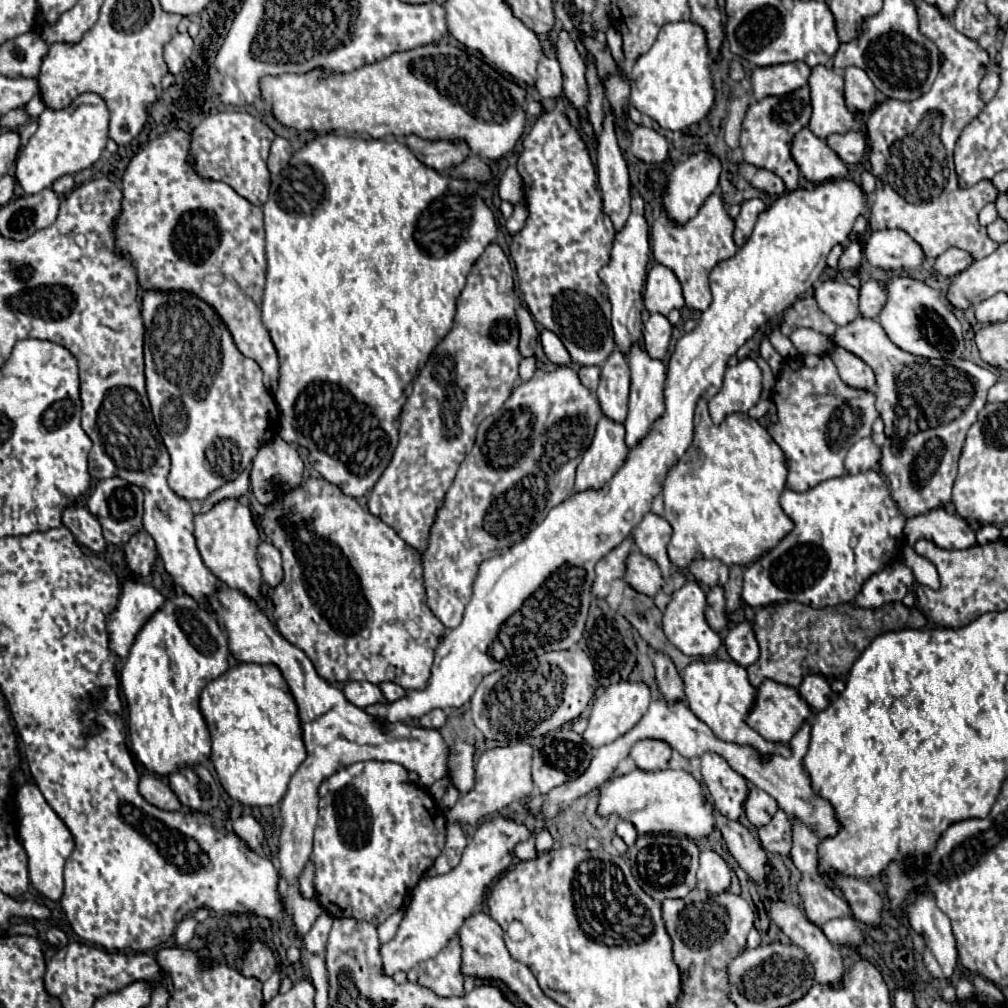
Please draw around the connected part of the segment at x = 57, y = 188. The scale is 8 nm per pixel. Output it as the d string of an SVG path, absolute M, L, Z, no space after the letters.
M65 175L65 177L59 178L52 185L52 189L59 195L59 197L65 197L65 193L73 191L75 187L75 182L71 175Z

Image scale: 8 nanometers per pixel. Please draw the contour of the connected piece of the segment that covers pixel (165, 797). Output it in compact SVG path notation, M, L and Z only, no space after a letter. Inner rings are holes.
M141 775L139 777L139 793L147 803L151 803L159 809L177 811L181 807L177 797L169 789L169 785L163 779L155 777L155 775Z

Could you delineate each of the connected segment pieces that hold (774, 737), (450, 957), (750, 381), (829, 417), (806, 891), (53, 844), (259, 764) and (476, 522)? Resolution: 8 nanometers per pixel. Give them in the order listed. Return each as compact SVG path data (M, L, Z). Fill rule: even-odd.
M767 679L759 689L755 697L755 705L747 715L747 725L755 729L765 741L771 743L789 743L789 739L797 733L797 729L803 725L803 721L811 715L809 705L799 697L797 689L781 685L777 681Z
M451 939L443 951L419 965L419 983L433 989L437 995L463 995L463 975L459 973L461 947Z
M745 357L737 365L727 367L723 387L709 399L709 413L713 423L721 423L725 415L747 413L761 399L761 369Z
M821 357L819 365L809 369L809 367L799 367L799 369L785 369L777 377L777 383L773 387L773 403L777 407L779 423L769 425L769 435L775 439L775 443L781 447L787 459L787 483L785 487L791 491L807 491L817 487L817 483L823 483L833 477L845 475L845 455L857 439L869 437L871 435L871 425L877 419L877 409L875 409L875 395L871 391L861 391L845 385L839 375L837 367L829 357Z
M803 877L799 883L799 895L803 899L807 919L815 925L823 925L829 919L837 919L837 917L851 917L849 903L841 895L835 895L821 881Z
M23 785L15 793L15 803L19 809L19 841L29 857L29 879L39 893L57 901L63 895L63 865L73 851L73 835L59 815L47 805L37 785Z
M239 663L203 689L199 706L211 733L211 761L227 795L249 807L277 805L287 791L289 779L305 761L305 745L297 705L281 671L275 665Z
M557 367L555 371L537 369L527 383L521 383L509 395L505 405L495 415L487 417L479 425L475 447L461 463L443 505L437 509L429 543L423 553L427 605L447 629L457 627L463 619L465 603L471 597L473 581L477 577L477 567L505 547L519 543L553 507L557 507L557 503L569 499L573 493L575 469L593 441L593 431L601 415L603 413L595 393L579 381L577 371L571 367Z

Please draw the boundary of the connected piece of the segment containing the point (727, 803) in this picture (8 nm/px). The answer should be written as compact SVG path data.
M717 753L701 757L701 775L717 809L729 819L739 819L743 801L747 799L747 779L737 775L729 763Z

